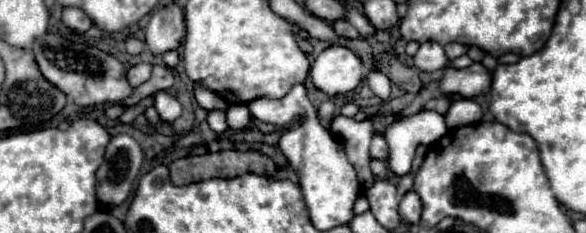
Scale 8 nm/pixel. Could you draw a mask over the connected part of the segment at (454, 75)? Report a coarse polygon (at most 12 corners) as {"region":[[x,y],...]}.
{"region":[[478,62],[464,70],[446,66],[442,94],[474,98],[490,88]]}

